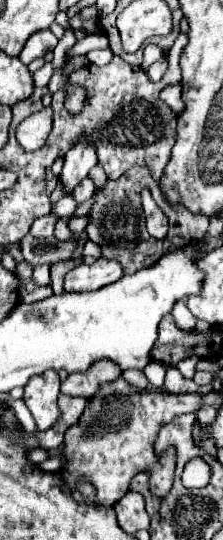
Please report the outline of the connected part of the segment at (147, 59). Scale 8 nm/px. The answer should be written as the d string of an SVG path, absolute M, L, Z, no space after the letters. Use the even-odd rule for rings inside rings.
M146 44L146 48L144 48L144 62L142 62L142 70L148 70L158 58L162 56L162 52L160 52L160 48L156 46L156 44Z

